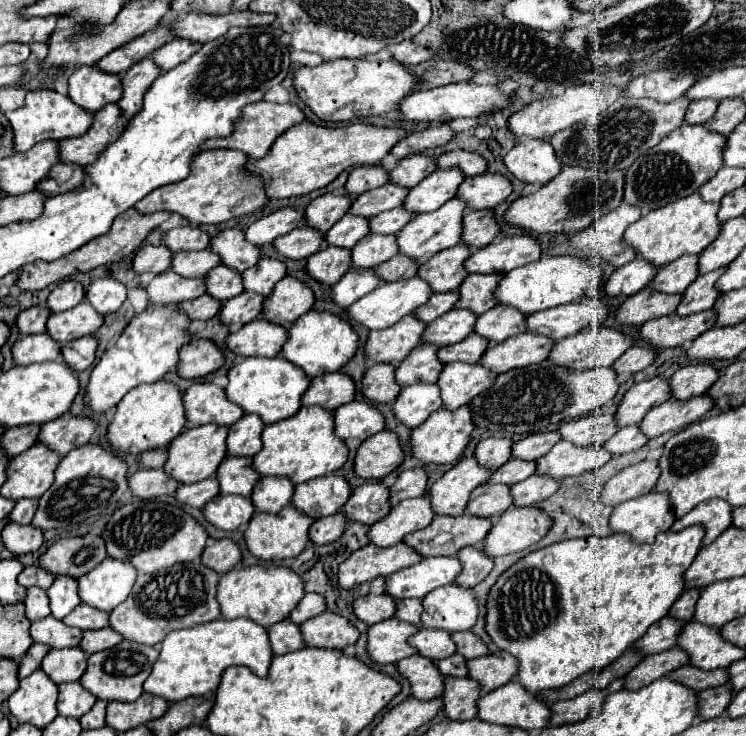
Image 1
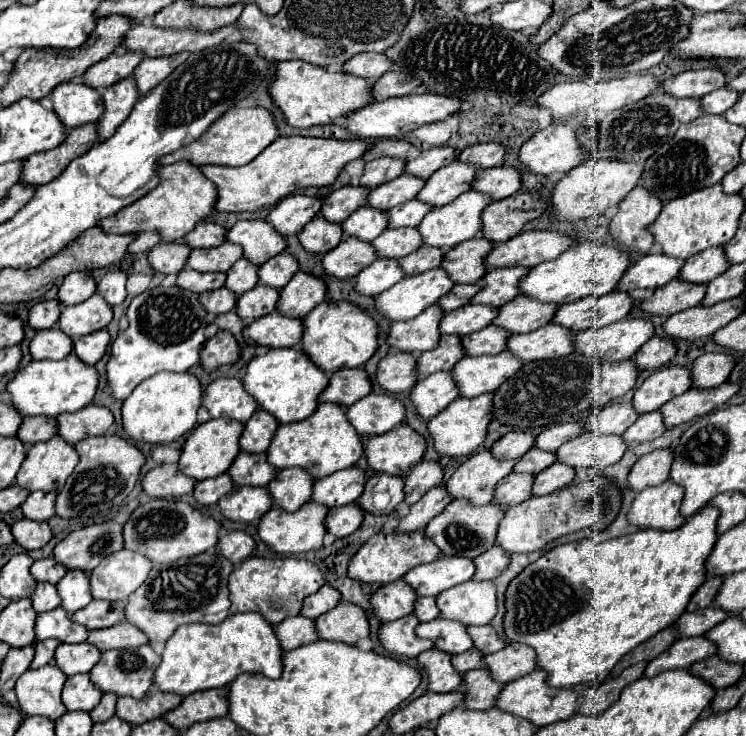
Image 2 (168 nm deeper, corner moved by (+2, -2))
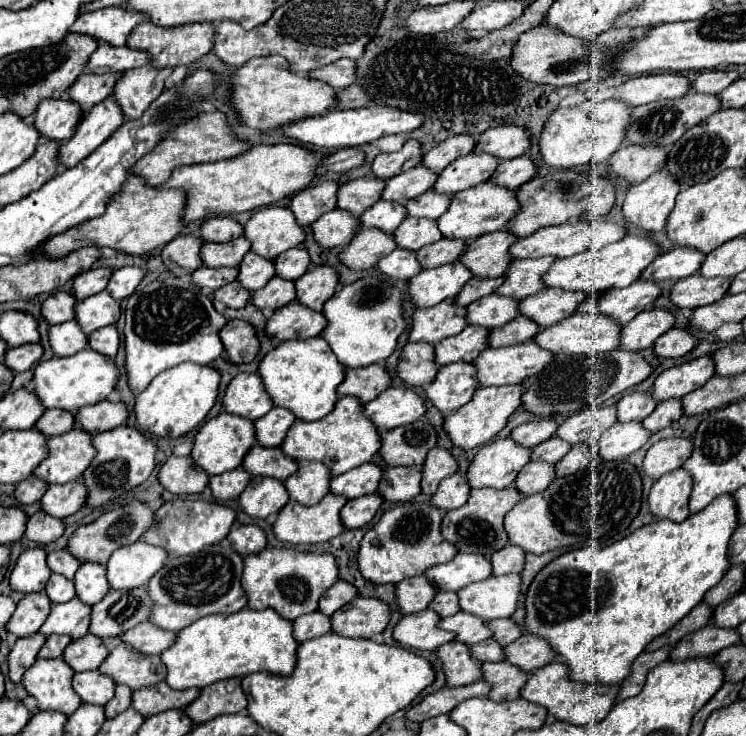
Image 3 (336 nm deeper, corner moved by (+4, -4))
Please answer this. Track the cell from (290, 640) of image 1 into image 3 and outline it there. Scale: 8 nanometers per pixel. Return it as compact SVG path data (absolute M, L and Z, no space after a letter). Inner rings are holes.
M314 611L314 613L300 615L298 619L294 619L292 627L294 627L294 633L292 633L294 639L298 643L302 643L302 641L308 641L308 639L328 633L330 631L330 617Z

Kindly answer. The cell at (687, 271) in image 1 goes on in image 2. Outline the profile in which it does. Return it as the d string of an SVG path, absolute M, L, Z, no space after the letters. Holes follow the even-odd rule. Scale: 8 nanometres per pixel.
M710 247L686 259L686 265L680 271L680 279L692 283L708 283L722 275L728 267L730 263L724 255L724 247Z

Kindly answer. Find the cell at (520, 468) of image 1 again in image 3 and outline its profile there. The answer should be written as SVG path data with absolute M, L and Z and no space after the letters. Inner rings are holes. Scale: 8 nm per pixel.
M548 439L532 449L530 459L532 461L544 461L544 463L558 463L566 453L570 451L570 445L560 439Z

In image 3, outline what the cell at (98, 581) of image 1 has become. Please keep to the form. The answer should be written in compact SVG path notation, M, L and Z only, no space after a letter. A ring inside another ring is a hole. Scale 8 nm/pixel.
M142 541L120 547L106 563L106 579L112 591L142 587L164 565L166 551Z

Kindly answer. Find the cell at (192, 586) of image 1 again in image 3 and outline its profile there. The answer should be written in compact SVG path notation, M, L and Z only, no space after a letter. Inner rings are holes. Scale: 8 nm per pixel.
M224 539L216 545L204 547L196 555L170 557L162 571L146 583L146 593L152 599L148 621L164 631L178 633L186 625L198 621L200 617L214 613L236 613L246 607L246 595L240 587L242 577L242 557Z

